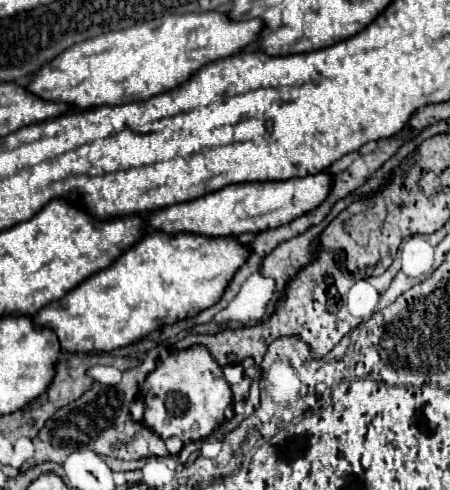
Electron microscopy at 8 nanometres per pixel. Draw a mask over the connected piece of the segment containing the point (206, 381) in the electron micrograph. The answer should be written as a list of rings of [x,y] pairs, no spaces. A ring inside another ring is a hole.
[[[196,344],[164,358],[144,380],[140,400],[144,402],[144,424],[148,428],[164,440],[178,436],[182,442],[188,442],[208,438],[224,422],[224,410],[232,402],[232,390],[208,348]]]

